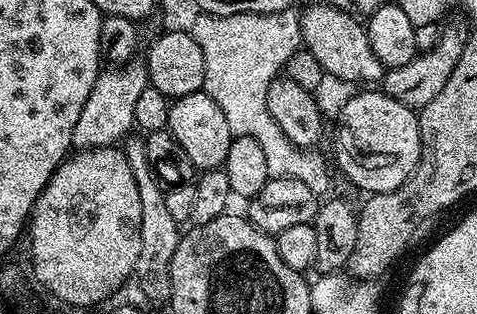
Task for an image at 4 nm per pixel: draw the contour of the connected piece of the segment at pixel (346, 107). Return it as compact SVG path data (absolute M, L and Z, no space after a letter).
M380 91L357 93L341 105L337 113L337 138L333 149L337 152L337 165L345 172L345 177L353 185L362 189L362 194L394 193L415 171L421 158L421 140L419 139L418 114L403 103L391 99Z

